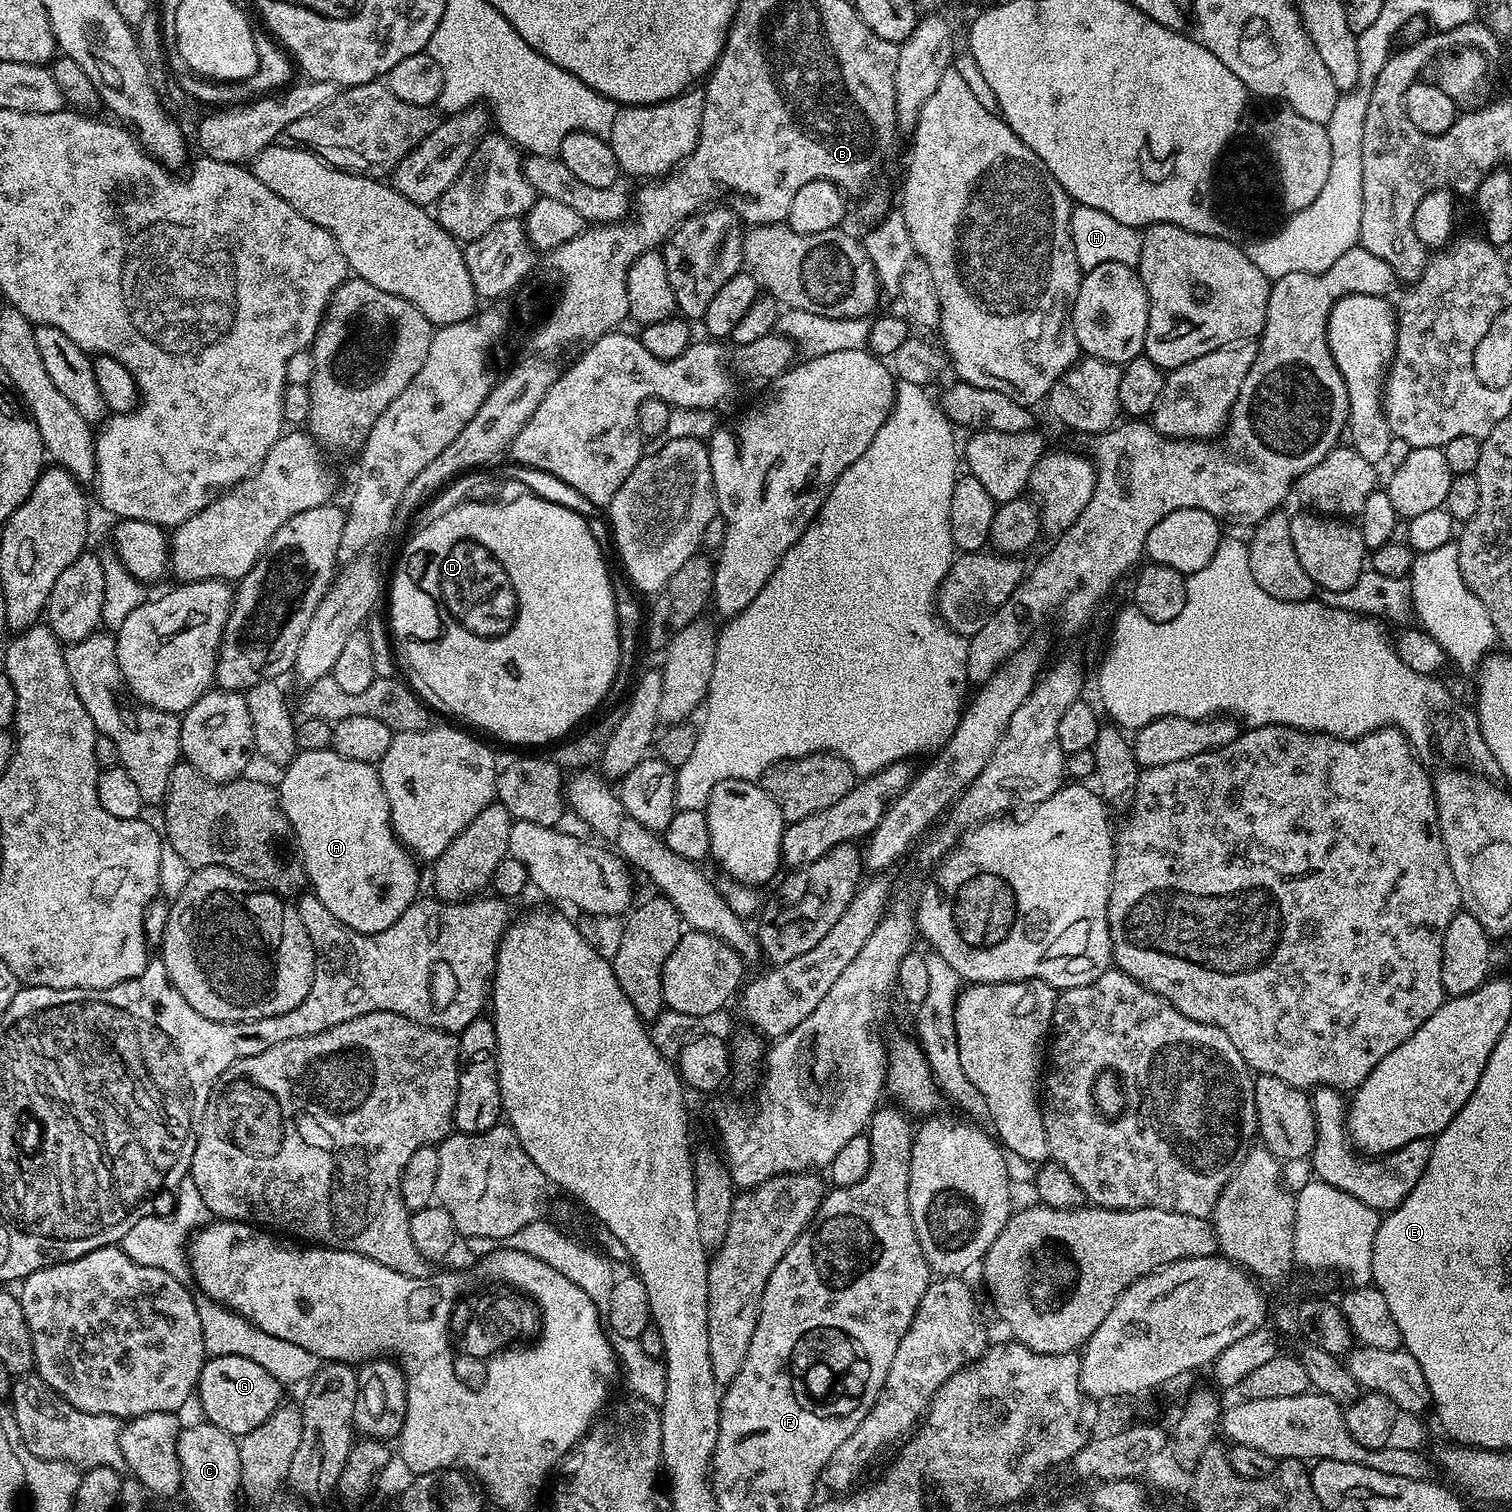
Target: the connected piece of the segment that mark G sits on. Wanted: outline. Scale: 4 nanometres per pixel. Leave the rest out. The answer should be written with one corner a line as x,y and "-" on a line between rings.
226,1354
205,1359
194,1396
197,1401
200,1399
200,1408
204,1411
203,1419
207,1423
218,1426
229,1432
231,1436
239,1438
250,1434
254,1426
262,1426
262,1422
266,1422
266,1418
274,1414
274,1410
282,1403
280,1391
282,1391
280,1381
266,1374
266,1370
258,1366
258,1362
250,1362
250,1358
238,1358
238,1354

